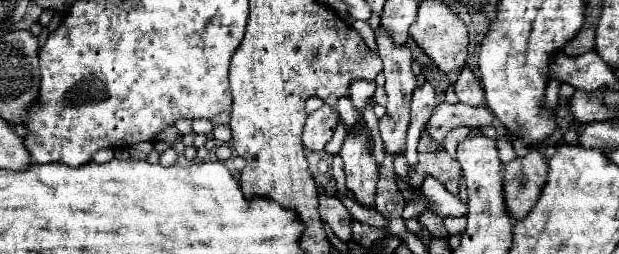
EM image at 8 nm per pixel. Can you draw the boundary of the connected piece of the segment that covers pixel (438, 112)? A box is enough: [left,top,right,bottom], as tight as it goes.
[424,103,492,149]

